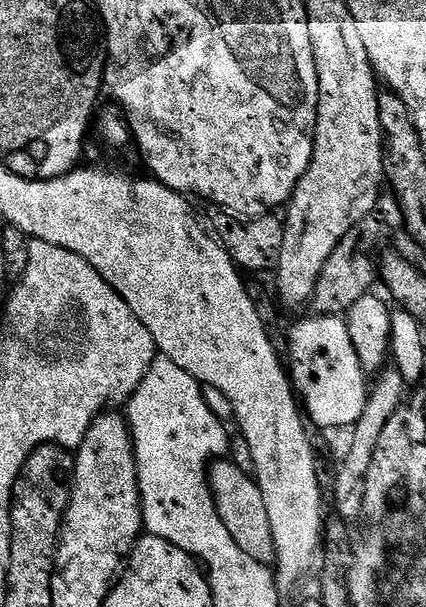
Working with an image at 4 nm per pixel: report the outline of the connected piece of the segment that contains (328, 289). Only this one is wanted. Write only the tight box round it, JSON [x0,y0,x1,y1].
[311,196,404,315]

